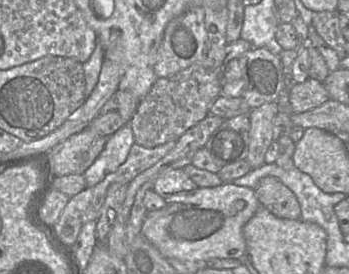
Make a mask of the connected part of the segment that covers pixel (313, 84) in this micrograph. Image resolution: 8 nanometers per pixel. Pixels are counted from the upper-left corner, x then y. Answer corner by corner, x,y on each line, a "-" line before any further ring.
308,78
303,83
293,83
289,85
289,102
293,113
303,113
323,105
330,99
323,82
316,79

